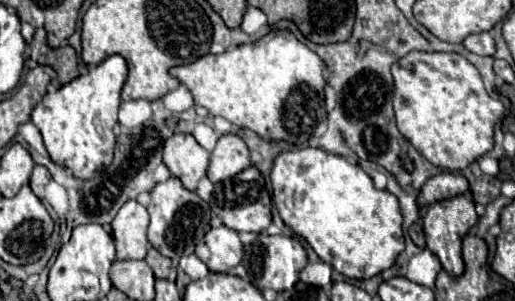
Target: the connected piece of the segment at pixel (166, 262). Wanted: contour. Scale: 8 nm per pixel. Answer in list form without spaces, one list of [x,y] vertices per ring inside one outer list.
[[[154,247],[148,249],[146,263],[152,267],[154,277],[158,277],[158,279],[168,279],[168,281],[174,281],[174,279],[176,279],[176,269],[174,269],[172,261],[170,261],[168,257],[160,255]]]

